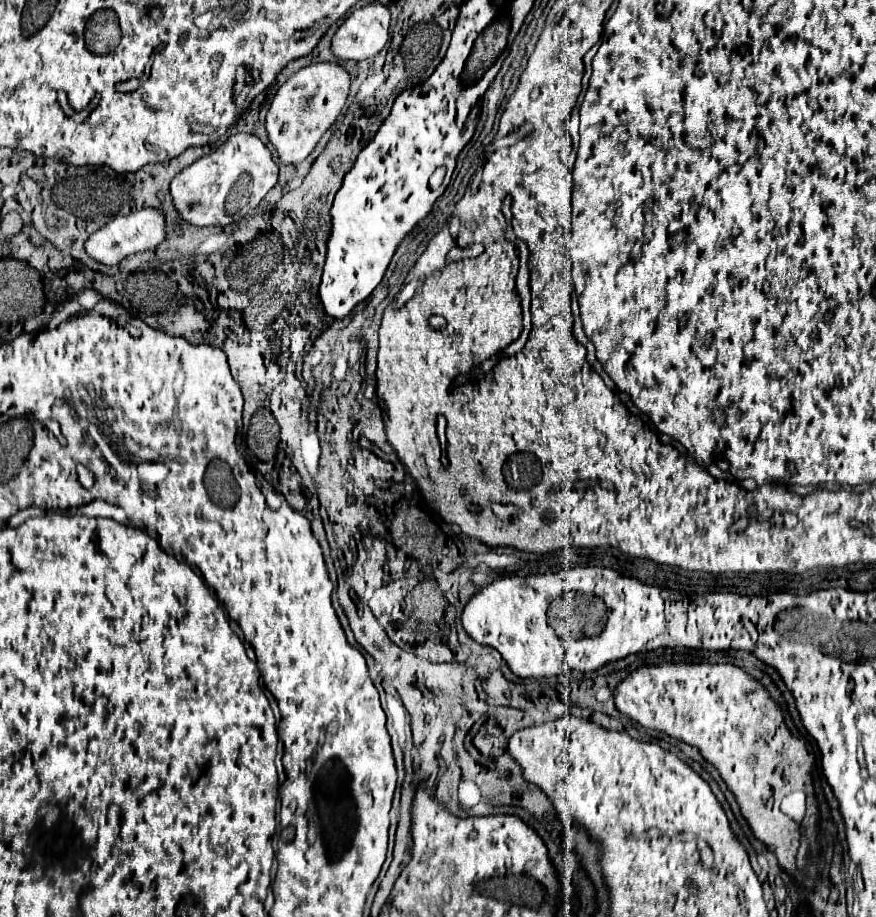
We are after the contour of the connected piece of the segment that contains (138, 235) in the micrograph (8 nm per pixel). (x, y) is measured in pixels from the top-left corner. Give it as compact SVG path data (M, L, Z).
M142 208L142 210L132 212L130 216L118 216L114 220L110 220L104 228L100 228L96 234L92 234L86 240L86 252L98 262L102 262L106 266L114 266L130 254L154 250L158 244L162 244L166 240L166 236L168 236L166 234L166 218L164 218L162 210Z

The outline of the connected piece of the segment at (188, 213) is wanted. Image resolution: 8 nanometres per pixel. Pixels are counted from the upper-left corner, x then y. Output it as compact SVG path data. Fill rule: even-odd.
M234 134L212 154L196 160L172 180L170 192L178 214L196 226L226 228L254 210L278 180L270 150L252 134Z

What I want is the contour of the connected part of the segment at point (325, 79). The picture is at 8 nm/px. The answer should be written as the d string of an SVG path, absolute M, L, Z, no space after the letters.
M328 62L310 64L298 70L290 80L286 80L278 88L266 116L266 130L282 164L298 164L312 154L322 134L334 124L340 110L344 108L348 88L350 88L348 72L342 66Z

